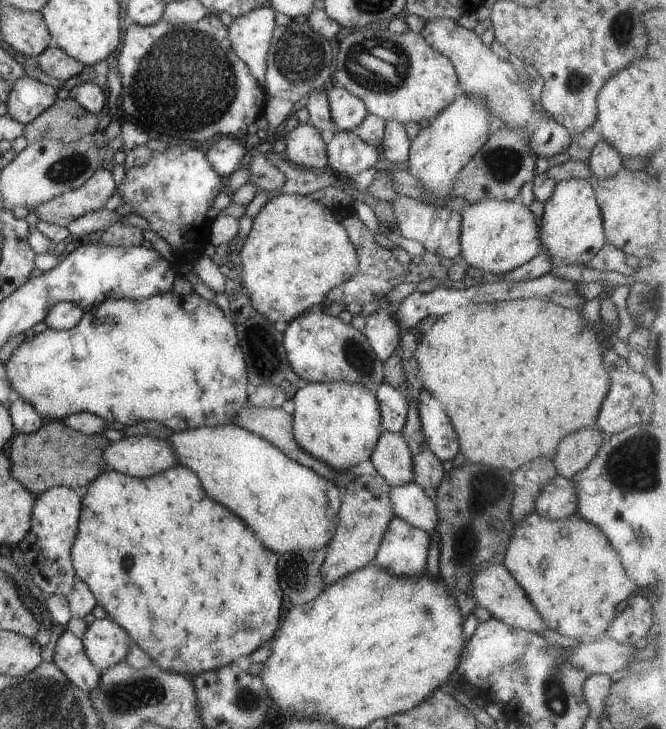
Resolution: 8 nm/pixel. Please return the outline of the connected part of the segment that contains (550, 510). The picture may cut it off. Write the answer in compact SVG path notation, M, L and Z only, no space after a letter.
M554 476L534 500L534 512L552 520L574 516L578 509L576 488L572 480Z

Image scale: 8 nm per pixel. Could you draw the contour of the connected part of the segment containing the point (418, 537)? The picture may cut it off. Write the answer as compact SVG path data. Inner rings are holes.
M394 518L389 524L373 563L392 576L422 576L427 573L431 535Z

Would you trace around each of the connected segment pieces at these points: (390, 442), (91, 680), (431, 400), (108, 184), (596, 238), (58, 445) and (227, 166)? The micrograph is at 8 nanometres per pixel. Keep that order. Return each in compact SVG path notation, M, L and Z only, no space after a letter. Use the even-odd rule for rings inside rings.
M383 431L370 458L376 472L390 487L413 483L413 458L400 433Z
M65 630L54 646L54 664L78 689L90 693L100 684L101 672L86 657L82 640Z
M422 388L417 408L422 433L430 451L442 462L454 460L460 453L458 438L442 404Z
M103 165L82 186L36 206L34 213L40 221L66 227L82 214L104 208L116 190L111 168Z
M559 181L552 197L544 204L544 216L538 224L542 251L552 258L555 267L587 265L605 245L604 224L593 181Z
M46 420L45 424L37 432L31 434L15 433L10 438L10 462L13 478L21 483L32 494L38 496L47 492L51 487L67 487L76 490L82 486L88 486L103 471L107 471L106 462L102 458L102 452L111 444L104 435L86 435L82 432L68 428L63 421ZM26 452L34 452L34 460L40 460L48 472L26 472Z
M228 137L218 140L205 156L213 170L221 178L224 178L224 176L230 177L242 168L240 162L242 162L242 156L245 153L243 141Z

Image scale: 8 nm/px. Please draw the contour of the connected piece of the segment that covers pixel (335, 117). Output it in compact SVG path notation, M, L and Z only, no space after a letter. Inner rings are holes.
M344 88L327 91L331 118L337 131L354 131L368 116L366 106Z

